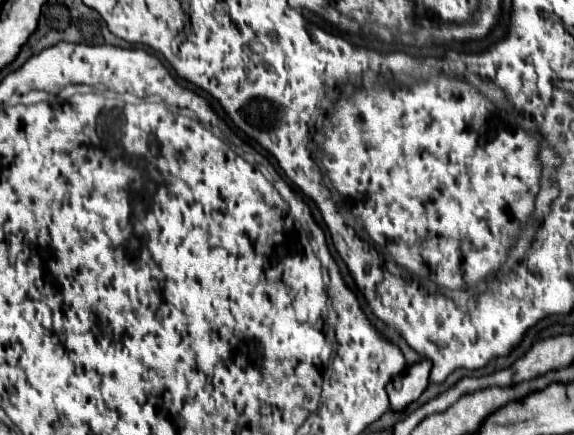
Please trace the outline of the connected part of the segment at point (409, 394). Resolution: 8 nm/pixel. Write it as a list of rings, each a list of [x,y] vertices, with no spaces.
[[[420,360],[412,366],[408,366],[398,380],[400,380],[398,388],[394,388],[394,380],[386,386],[392,410],[404,410],[408,404],[418,400],[418,396],[428,388],[430,360]]]

